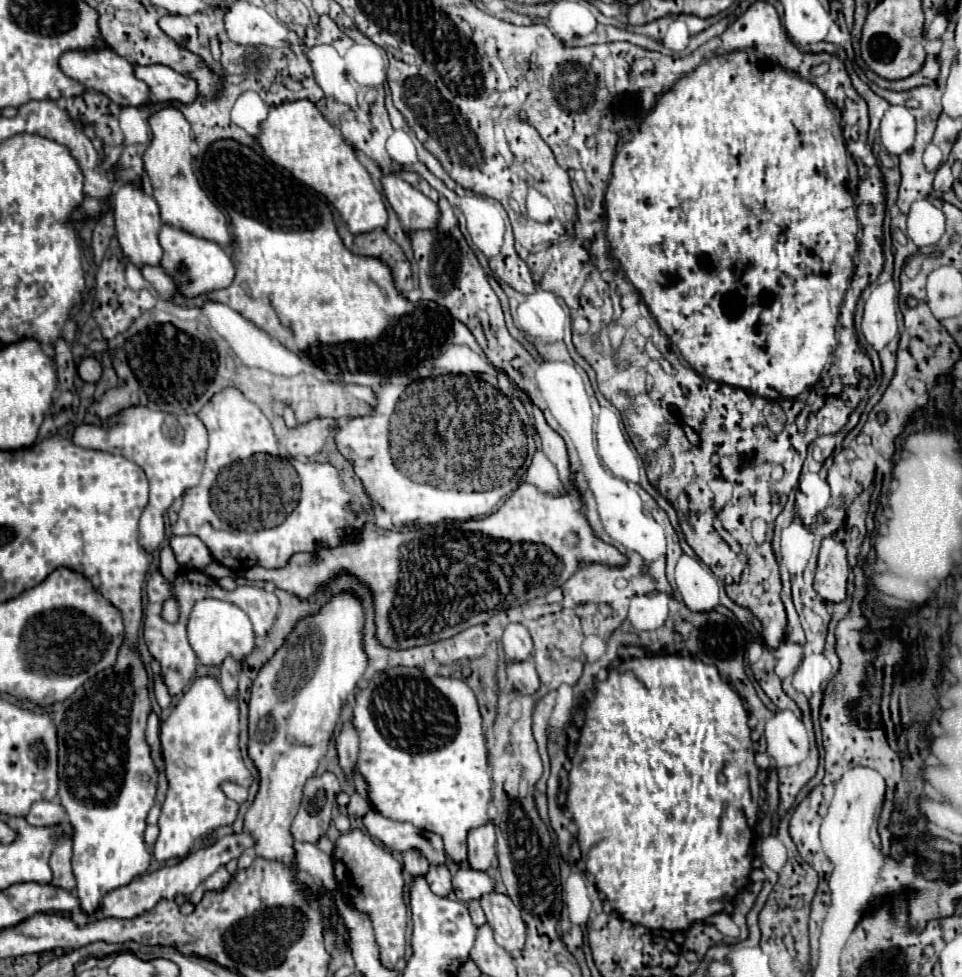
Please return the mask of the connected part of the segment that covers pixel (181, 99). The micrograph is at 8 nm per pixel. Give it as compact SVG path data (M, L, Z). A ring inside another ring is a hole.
M134 65L134 69L136 77L148 83L148 87L152 89L152 97L160 103L178 101L182 105L190 105L198 97L198 83L190 77L184 77L182 73L176 73L166 65Z

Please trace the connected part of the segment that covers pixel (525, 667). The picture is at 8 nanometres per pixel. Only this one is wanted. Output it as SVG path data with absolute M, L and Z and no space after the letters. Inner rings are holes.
M508 661L506 673L512 677L516 691L522 695L534 695L540 687L540 677L536 673L534 661L522 661L522 663Z

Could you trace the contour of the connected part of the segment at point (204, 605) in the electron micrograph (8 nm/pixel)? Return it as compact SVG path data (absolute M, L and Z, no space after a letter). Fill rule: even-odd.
M202 599L194 605L188 621L188 641L198 661L208 667L222 665L226 657L244 661L254 651L254 631L248 615L240 607L220 599Z

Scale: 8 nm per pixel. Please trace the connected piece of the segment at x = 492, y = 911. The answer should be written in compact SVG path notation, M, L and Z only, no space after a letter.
M490 893L488 897L482 897L480 903L490 927L494 929L496 943L512 955L520 953L526 943L526 925L520 917L520 909L510 897L500 893Z

